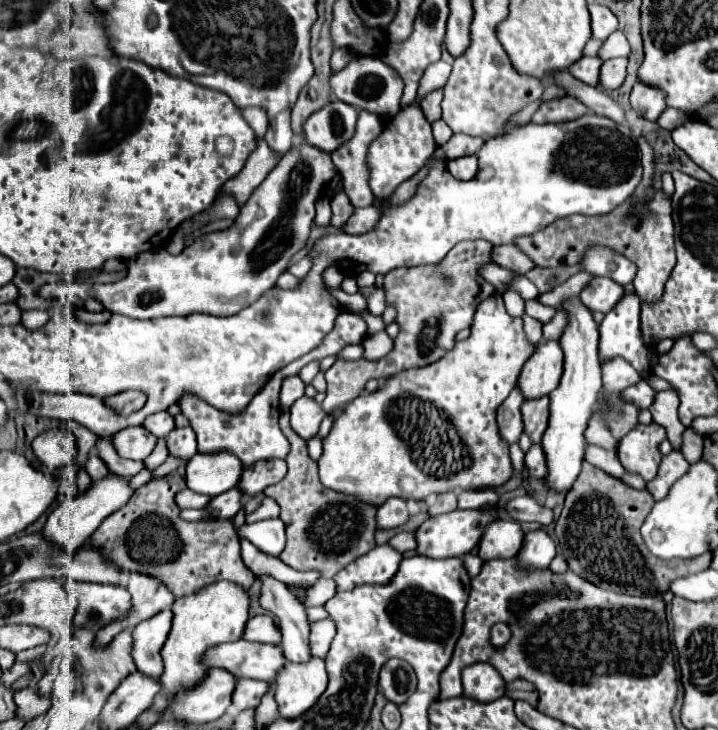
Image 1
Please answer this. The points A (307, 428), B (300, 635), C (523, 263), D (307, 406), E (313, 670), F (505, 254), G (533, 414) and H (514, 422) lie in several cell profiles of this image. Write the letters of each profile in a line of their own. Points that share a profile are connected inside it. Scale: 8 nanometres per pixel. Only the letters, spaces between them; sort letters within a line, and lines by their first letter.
A D
B
C F
E
G
H

